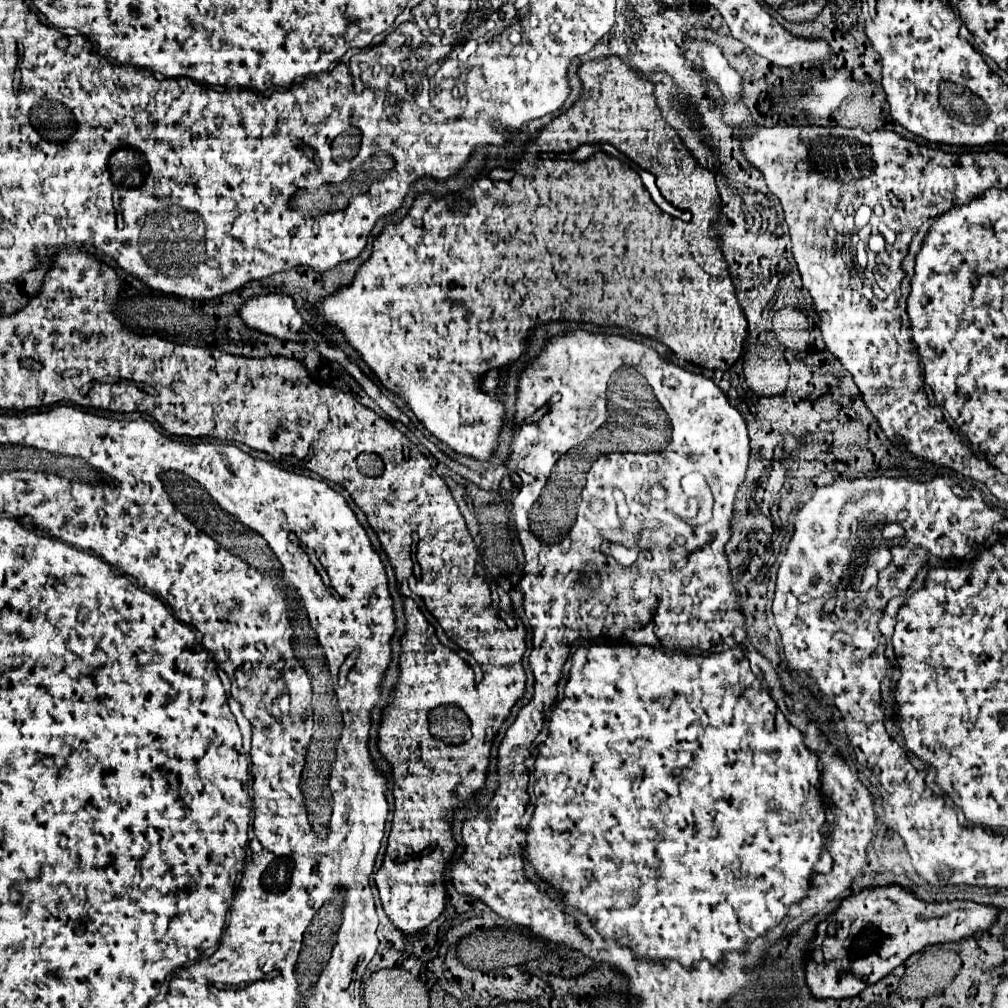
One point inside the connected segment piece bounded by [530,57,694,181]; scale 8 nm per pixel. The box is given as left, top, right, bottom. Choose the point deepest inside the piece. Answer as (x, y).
(616, 106)

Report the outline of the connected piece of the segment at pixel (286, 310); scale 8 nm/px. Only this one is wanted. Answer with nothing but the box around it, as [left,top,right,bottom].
[238,293,316,341]

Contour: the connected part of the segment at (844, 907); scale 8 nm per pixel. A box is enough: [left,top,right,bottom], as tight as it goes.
[806,885,998,999]

